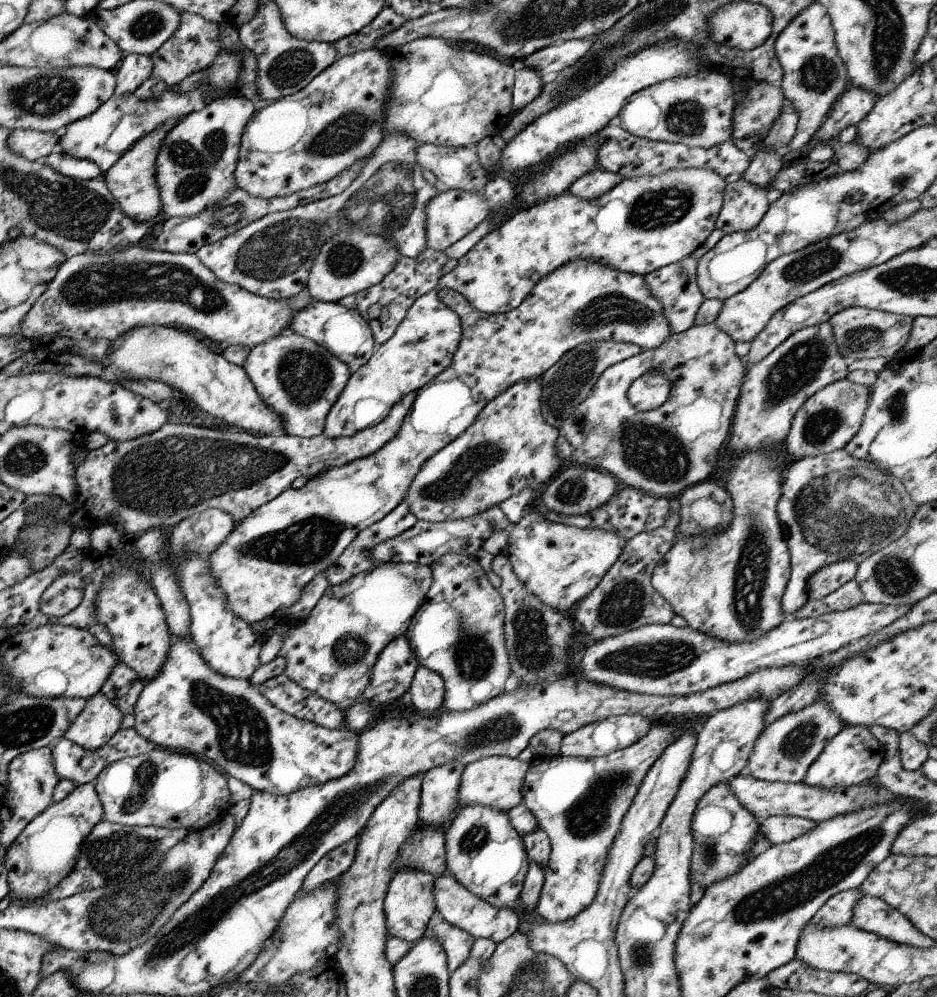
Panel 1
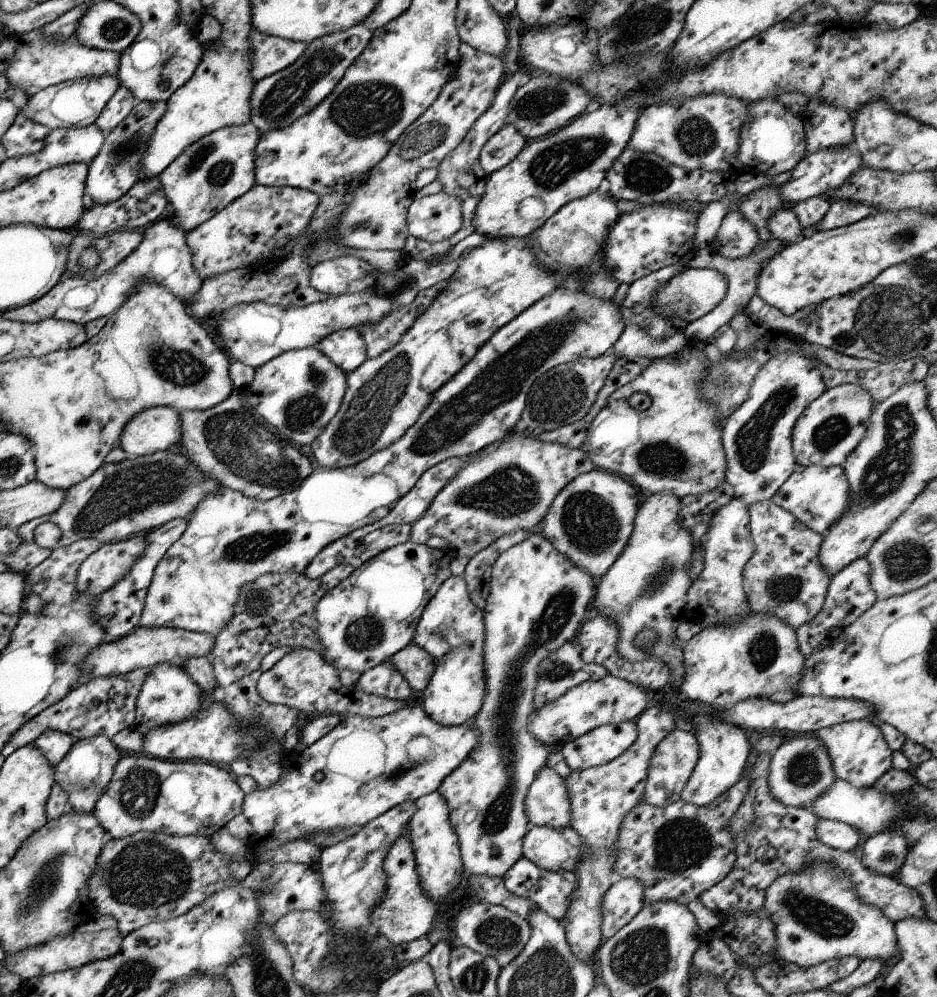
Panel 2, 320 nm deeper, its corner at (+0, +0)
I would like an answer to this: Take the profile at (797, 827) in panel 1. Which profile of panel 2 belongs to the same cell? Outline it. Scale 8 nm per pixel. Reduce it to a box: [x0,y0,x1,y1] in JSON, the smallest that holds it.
[815,820,859,852]

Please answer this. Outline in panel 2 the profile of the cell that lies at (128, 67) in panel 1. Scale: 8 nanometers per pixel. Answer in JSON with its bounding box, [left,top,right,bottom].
[95,86,138,133]

